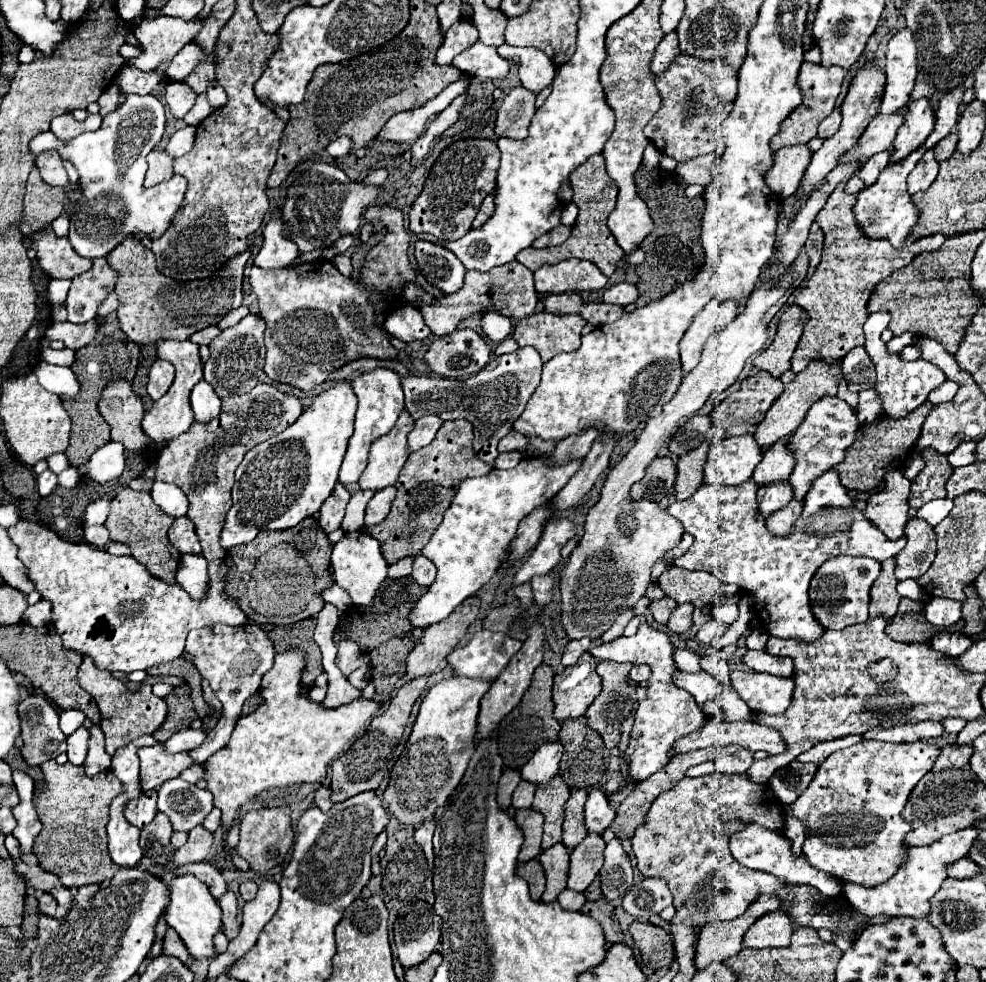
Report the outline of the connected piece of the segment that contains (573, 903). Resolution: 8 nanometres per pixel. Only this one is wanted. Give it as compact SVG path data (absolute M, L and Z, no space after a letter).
M564 889L560 895L558 895L558 903L568 909L568 911L580 911L586 903L584 895L582 893L576 893L576 891L570 891L570 889Z

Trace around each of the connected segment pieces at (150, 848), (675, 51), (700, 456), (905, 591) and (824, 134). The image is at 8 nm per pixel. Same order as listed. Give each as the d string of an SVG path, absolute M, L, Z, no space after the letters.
M158 811L154 821L140 833L140 847L144 855L158 865L166 865L166 861L170 861L170 857L174 855L174 849L170 849L170 835L172 835L170 819Z
M670 33L670 35L664 37L664 41L656 49L656 55L654 55L654 61L652 61L652 71L660 73L660 71L668 69L676 55L680 55L678 37L676 37L676 33Z
M706 439L698 449L680 457L678 475L676 475L676 481L674 481L674 495L676 495L678 501L690 499L698 491L698 487L702 485L708 449L710 447L708 447L708 439Z
M906 579L906 581L900 581L898 583L898 593L902 595L902 597L906 597L906 599L922 599L924 597L924 593L922 593L922 587L914 581L914 579Z
M836 107L836 111L820 123L820 127L818 127L818 137L820 137L820 139L828 139L828 137L832 137L832 135L838 131L838 127L840 127L840 109Z

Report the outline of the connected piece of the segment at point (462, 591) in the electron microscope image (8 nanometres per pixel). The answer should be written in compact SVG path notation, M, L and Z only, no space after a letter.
M526 457L510 471L492 469L484 477L462 481L452 505L444 513L442 525L422 549L422 555L436 565L438 575L428 587L426 595L422 595L422 599L412 607L410 625L414 629L426 629L434 623L440 623L464 599L478 593L508 555L518 523L536 507L548 503L550 497L554 497L554 493L558 493L558 489L562 489L562 485L566 485L566 481L576 473L576 469L578 461L558 467L546 465L546 461L540 457Z

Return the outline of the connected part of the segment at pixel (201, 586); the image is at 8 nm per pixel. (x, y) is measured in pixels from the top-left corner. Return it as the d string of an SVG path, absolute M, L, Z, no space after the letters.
M202 554L181 555L180 566L176 572L176 583L196 601L202 601L210 587L207 565L208 562Z

